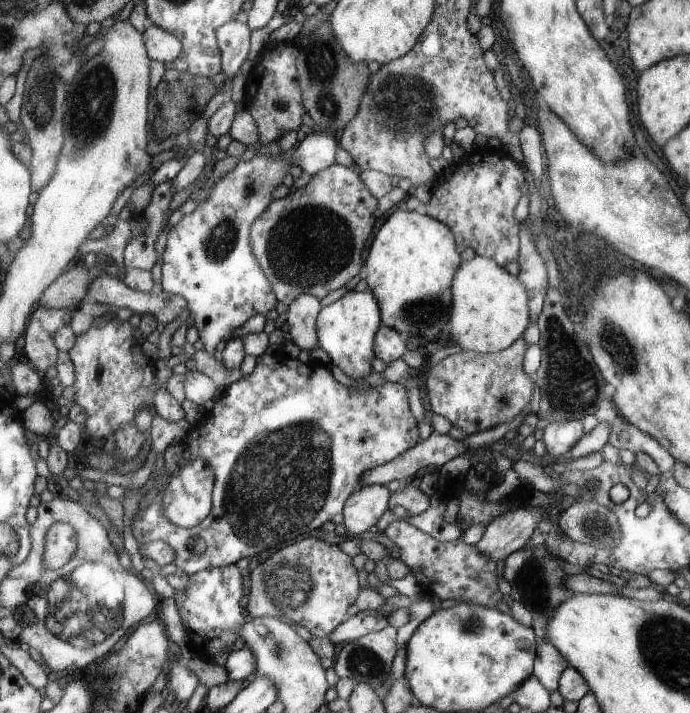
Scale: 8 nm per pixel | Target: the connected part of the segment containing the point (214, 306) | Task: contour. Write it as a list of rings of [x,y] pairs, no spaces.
[[[319,130],[305,132],[299,142],[286,152],[279,155],[258,154],[247,162],[240,161],[233,170],[224,174],[214,188],[210,188],[204,202],[199,202],[193,212],[185,214],[184,218],[172,226],[168,232],[165,251],[163,254],[162,276],[160,289],[186,300],[186,310],[192,315],[193,325],[198,330],[199,339],[210,356],[220,342],[227,342],[236,336],[236,330],[255,314],[266,315],[276,309],[279,302],[274,294],[265,270],[258,264],[257,255],[253,251],[250,230],[253,223],[269,208],[274,200],[272,191],[283,184],[284,176],[296,168],[306,174],[320,173],[330,164],[334,164],[336,148],[339,146],[337,138]]]

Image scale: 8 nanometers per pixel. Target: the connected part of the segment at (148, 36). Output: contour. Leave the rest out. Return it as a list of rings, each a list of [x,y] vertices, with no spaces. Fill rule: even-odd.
[[[147,23],[145,31],[145,45],[149,46],[149,57],[162,62],[169,67],[177,59],[182,50],[182,43],[171,32],[166,32],[160,26]]]

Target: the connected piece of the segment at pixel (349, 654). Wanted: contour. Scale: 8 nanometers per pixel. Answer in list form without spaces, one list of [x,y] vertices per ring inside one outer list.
[[[388,625],[380,632],[368,633],[339,646],[333,664],[336,674],[339,678],[350,678],[357,683],[366,682],[371,687],[380,687],[380,684],[384,684],[386,680],[392,678],[392,664],[397,653],[396,638],[396,628]]]

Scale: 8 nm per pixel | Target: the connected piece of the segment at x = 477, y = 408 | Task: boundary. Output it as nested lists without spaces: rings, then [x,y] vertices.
[[[522,338],[501,352],[453,353],[429,370],[426,378],[430,412],[444,416],[452,426],[470,436],[506,424],[531,407],[535,386],[533,376],[524,372],[523,358],[529,344]]]

